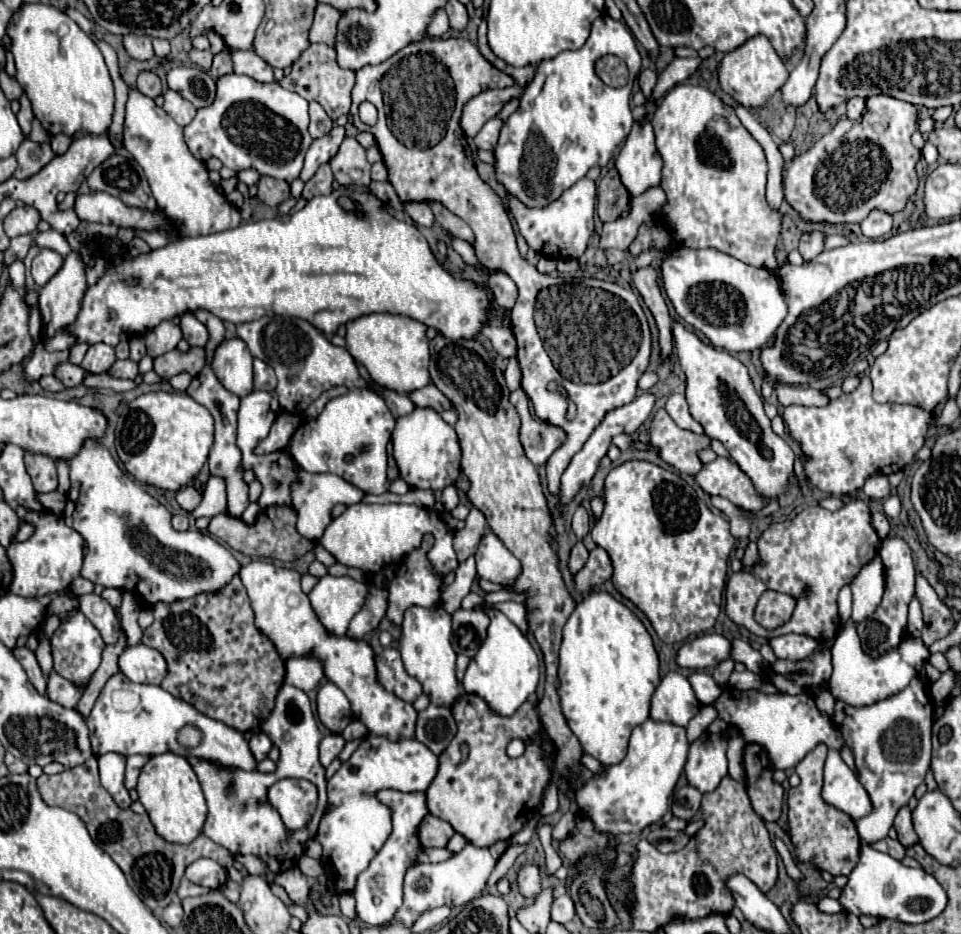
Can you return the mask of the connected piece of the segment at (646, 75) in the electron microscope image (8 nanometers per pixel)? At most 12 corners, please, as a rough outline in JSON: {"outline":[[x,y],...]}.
{"outline":[[642,70],[638,80],[644,96],[650,98],[658,80],[654,70]]}

